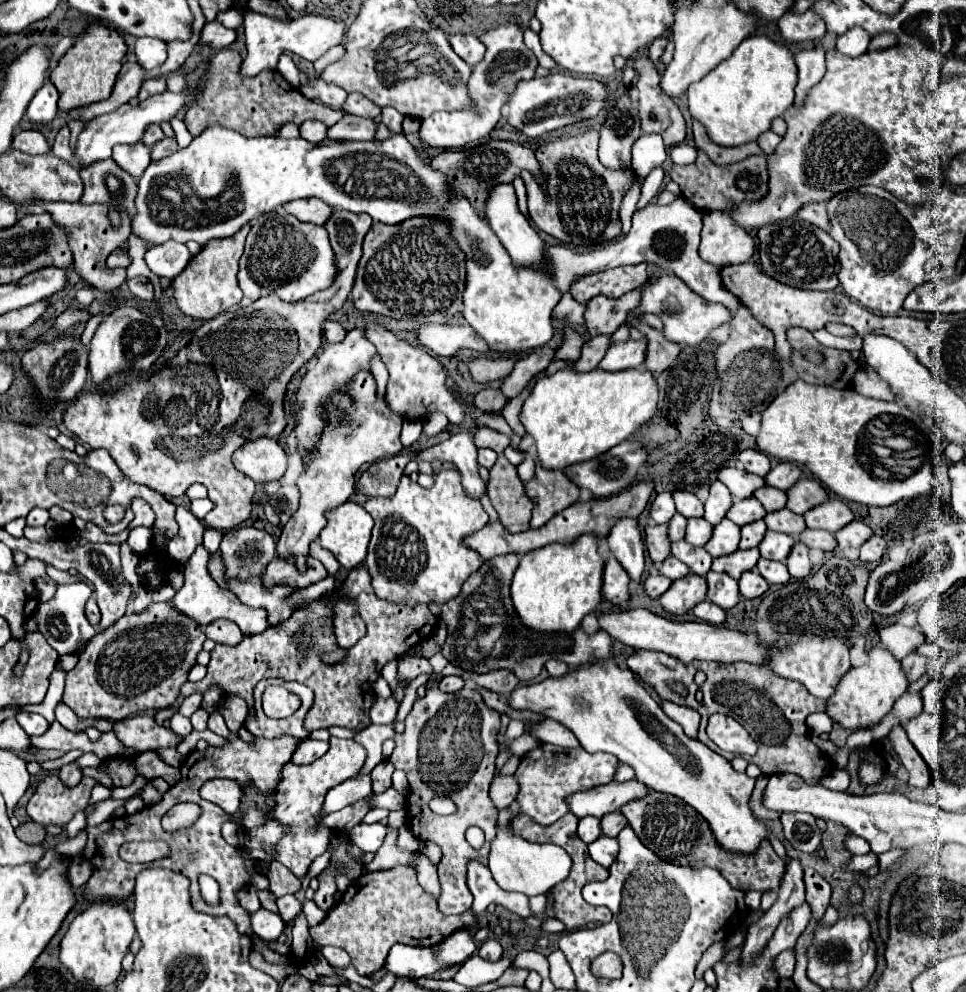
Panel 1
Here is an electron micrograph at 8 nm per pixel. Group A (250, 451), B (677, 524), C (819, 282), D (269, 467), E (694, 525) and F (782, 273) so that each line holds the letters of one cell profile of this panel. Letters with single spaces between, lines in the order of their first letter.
A D
B
C F
E

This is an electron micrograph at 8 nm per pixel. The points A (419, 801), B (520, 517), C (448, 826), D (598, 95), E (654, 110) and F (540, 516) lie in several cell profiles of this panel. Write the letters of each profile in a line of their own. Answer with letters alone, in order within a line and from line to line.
A C
B
D
E
F

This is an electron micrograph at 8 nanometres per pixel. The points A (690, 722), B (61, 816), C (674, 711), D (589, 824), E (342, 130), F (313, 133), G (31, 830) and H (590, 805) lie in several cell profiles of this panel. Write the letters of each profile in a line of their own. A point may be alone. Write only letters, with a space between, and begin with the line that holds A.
A C
B
D
E
F
G
H

